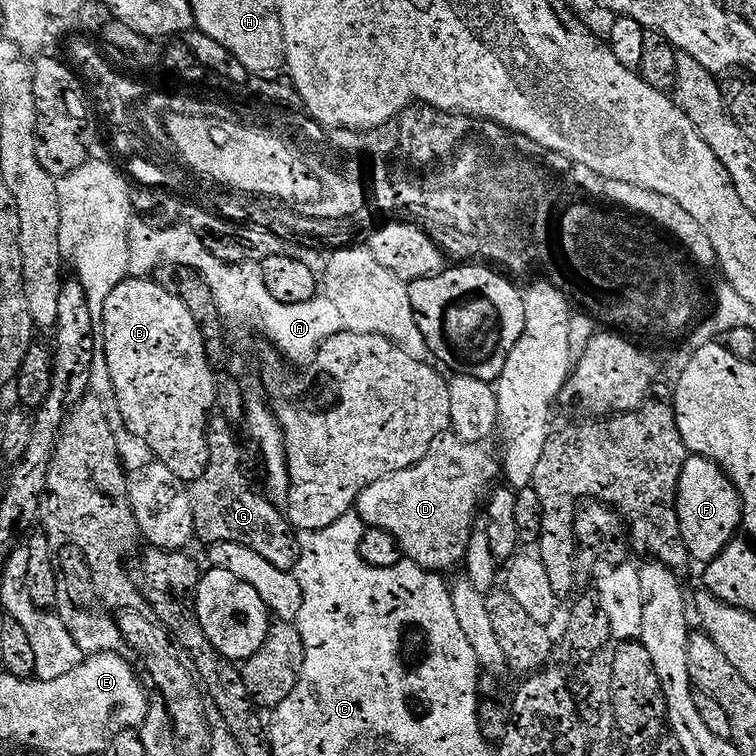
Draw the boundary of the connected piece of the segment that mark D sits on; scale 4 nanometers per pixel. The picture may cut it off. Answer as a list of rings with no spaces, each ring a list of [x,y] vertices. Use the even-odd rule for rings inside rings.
[[[456,434],[438,437],[430,446],[426,458],[406,470],[391,472],[378,482],[366,486],[360,492],[354,505],[355,515],[360,515],[369,528],[381,528],[388,531],[400,544],[403,555],[422,566],[427,572],[443,574],[447,568],[458,565],[465,559],[467,546],[474,531],[472,523],[476,520],[476,507],[481,507],[486,489],[493,483],[496,472],[498,476],[497,457],[487,452],[483,443],[468,443]]]

